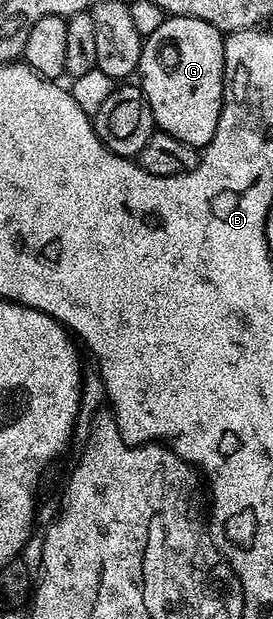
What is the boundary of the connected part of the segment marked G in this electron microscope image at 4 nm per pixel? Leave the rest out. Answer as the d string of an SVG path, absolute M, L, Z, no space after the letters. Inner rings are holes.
M167 16L166 20L160 26L160 30L152 30L150 36L145 37L142 42L142 53L140 54L140 62L136 73L137 79L140 81L142 93L146 96L148 106L152 106L152 114L154 115L155 125L161 131L172 134L172 138L180 138L180 142L188 142L193 148L203 149L210 139L216 134L216 126L220 122L220 110L222 109L222 79L224 78L224 50L226 49L226 41L224 33L216 26L212 26L208 22L204 22L200 18L192 18L191 16Z

